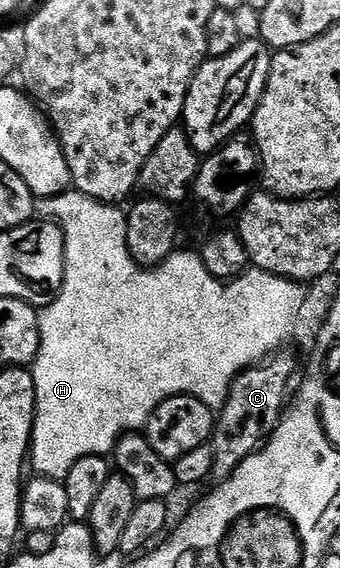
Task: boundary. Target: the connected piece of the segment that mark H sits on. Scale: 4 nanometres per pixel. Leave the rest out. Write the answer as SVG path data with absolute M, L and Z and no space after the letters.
M67 191L56 195L55 197L44 197L35 200L34 211L39 218L49 219L59 226L63 231L64 239L64 277L62 291L59 296L46 308L41 310L38 318L38 326L40 327L40 351L36 355L32 366L32 372L34 375L34 430L30 436L30 448L28 450L28 461L32 466L34 464L33 472L39 477L51 477L57 481L65 482L68 471L72 471L72 466L75 463L80 463L80 459L88 459L89 457L106 457L113 454L114 448L118 446L118 440L121 437L125 437L127 433L131 431L141 430L147 423L148 419L152 415L152 411L156 411L156 407L160 407L160 403L164 403L164 399L169 397L195 397L200 399L200 403L204 403L208 408L215 411L220 411L224 407L224 403L228 399L230 394L230 388L232 383L238 378L238 374L243 369L251 369L252 366L257 365L271 356L279 347L290 337L290 332L294 329L294 324L298 321L298 316L302 313L302 308L306 305L306 293L301 284L297 281L289 281L283 277L277 277L271 273L264 272L263 269L255 269L253 267L246 270L241 277L237 277L234 281L217 281L212 275L208 275L208 267L204 267L201 256L197 252L194 253L182 253L182 251L174 252L166 261L164 267L157 269L143 269L141 265L137 265L132 259L132 255L128 251L128 243L126 242L126 213L117 204L110 204L108 202L97 201L92 199L88 195L77 191Z

